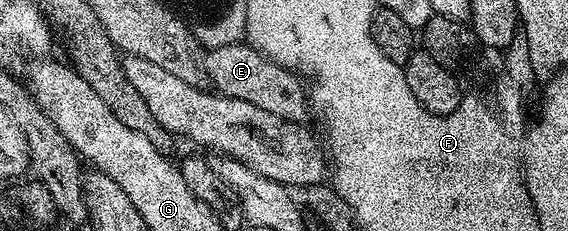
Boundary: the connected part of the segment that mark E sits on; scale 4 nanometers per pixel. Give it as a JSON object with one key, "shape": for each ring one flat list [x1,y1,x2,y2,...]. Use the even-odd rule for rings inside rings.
{"shape":[[246,42,208,50,201,62,209,83,211,79,210,86,220,95,228,95,237,101,249,101,249,105,257,105,268,113,277,113,277,117,285,117,294,123,303,123,306,115,309,115,309,95,304,80,292,68,266,59,256,47]]}

